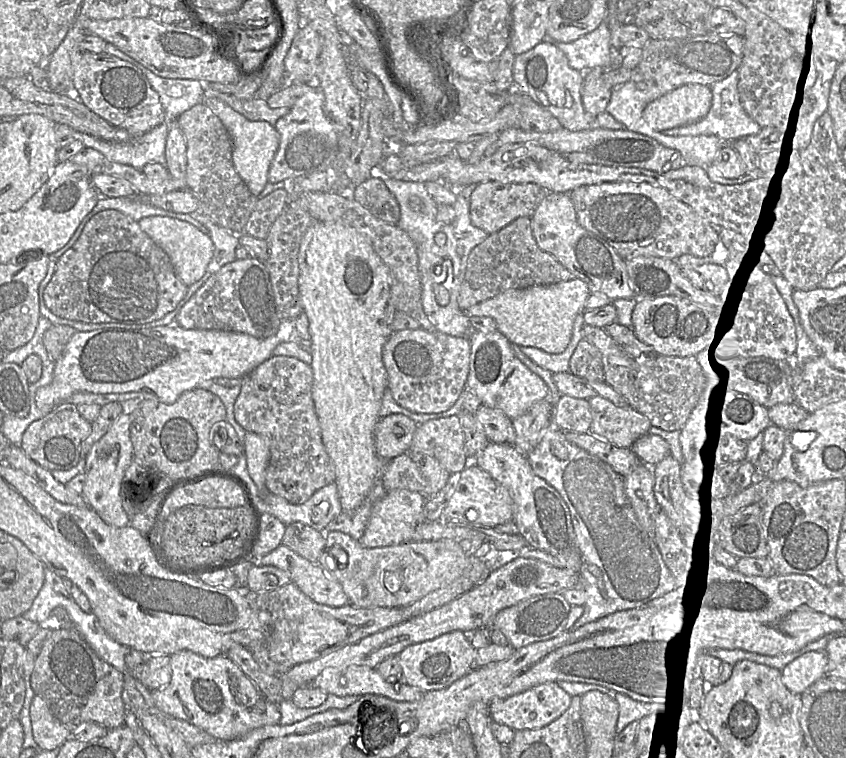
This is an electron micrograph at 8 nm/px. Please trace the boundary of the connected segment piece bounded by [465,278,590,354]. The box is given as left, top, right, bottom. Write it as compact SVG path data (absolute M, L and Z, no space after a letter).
M580 279L557 282L550 285L533 286L523 289L505 291L495 297L474 305L465 311L468 318L479 316L492 318L510 343L519 347L535 347L550 354L562 353L568 346L573 325L578 315L585 311L585 302L590 295L587 285Z

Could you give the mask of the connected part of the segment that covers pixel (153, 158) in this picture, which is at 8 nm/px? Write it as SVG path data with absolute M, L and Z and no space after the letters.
M166 120L143 136L125 142L108 142L78 131L76 140L102 153L110 161L141 170L150 163L165 165L166 138L172 123Z

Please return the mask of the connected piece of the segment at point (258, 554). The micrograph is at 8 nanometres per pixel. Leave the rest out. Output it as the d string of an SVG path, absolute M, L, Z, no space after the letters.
M262 514L258 525L257 539L251 550L241 562L247 560L259 561L282 544L286 525L271 514Z

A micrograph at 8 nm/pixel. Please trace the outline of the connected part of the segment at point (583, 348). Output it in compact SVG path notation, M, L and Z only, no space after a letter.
M582 338L569 360L569 372L588 382L604 382L602 359L599 351Z

